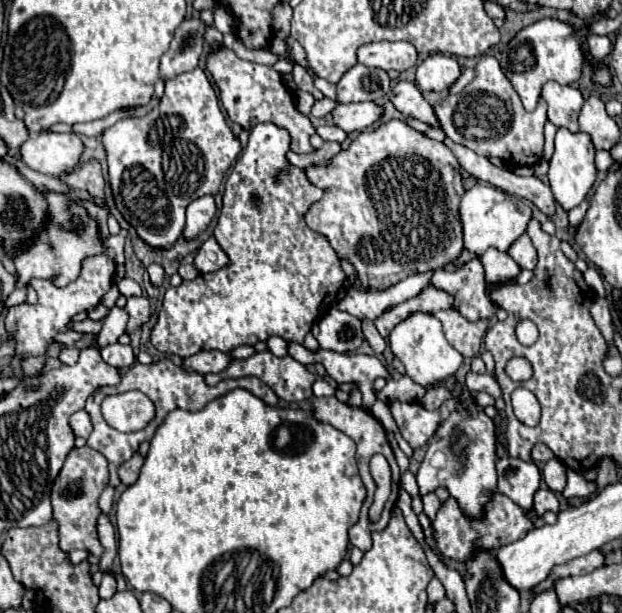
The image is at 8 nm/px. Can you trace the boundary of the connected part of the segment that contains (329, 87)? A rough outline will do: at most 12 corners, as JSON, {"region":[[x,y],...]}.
{"region":[[323,78],[313,84],[321,94],[338,103],[335,84]]}

